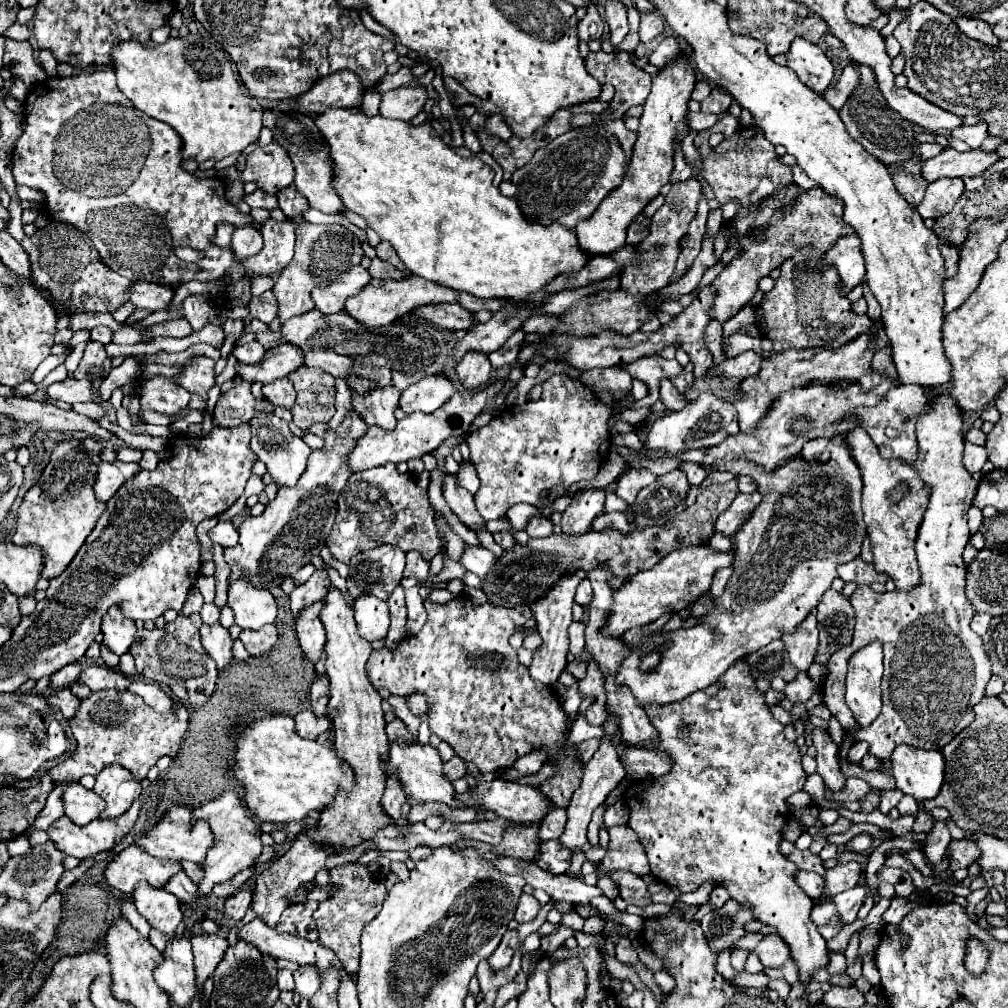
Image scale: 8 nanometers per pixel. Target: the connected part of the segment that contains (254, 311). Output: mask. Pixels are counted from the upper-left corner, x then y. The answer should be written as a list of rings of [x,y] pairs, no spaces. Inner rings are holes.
[[[265,292],[261,296],[252,297],[249,302],[250,314],[266,324],[271,324],[277,316],[277,311],[278,304],[273,292]]]

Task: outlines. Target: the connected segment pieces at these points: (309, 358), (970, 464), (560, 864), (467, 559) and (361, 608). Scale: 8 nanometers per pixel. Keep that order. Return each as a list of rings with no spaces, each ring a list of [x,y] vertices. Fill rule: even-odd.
[[[307,350],[305,352],[305,364],[323,368],[325,372],[333,374],[335,378],[347,380],[347,376],[351,376],[353,360],[349,356],[339,356],[339,354],[329,352],[329,350]]]
[[[965,442],[965,454],[963,454],[963,466],[967,468],[967,472],[975,474],[983,468],[983,464],[987,462],[987,452],[985,446],[975,446],[971,442]]]
[[[547,840],[539,848],[539,860],[535,864],[553,874],[565,874],[571,864],[571,852],[559,840]]]
[[[467,546],[465,554],[459,560],[459,564],[463,564],[469,572],[477,574],[481,580],[485,580],[487,574],[493,572],[495,560],[497,560],[497,556],[493,552],[489,552],[487,548],[483,548],[483,546]]]
[[[359,596],[355,600],[355,622],[359,634],[373,642],[387,636],[389,630],[389,606],[375,596]]]

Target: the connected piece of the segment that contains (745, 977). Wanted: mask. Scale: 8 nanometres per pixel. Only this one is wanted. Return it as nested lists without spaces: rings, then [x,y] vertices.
[[[757,972],[757,974],[741,974],[741,976],[735,976],[733,980],[731,980],[731,984],[733,986],[741,986],[741,988],[745,988],[745,986],[755,986],[755,988],[769,988],[769,976],[765,974],[765,972]]]

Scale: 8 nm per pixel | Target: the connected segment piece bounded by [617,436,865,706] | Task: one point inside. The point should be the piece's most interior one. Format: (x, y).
(810, 520)

